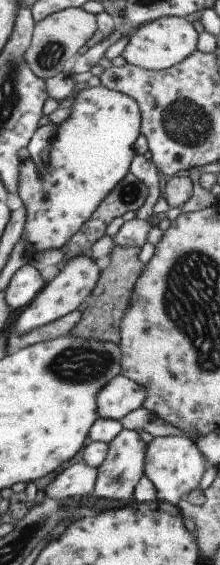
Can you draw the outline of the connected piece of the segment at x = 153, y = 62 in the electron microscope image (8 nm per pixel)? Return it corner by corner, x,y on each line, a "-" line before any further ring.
181,16
160,17
137,26
127,39
121,57
127,64
139,66
146,70
163,71
191,55
196,50
198,33
192,23

